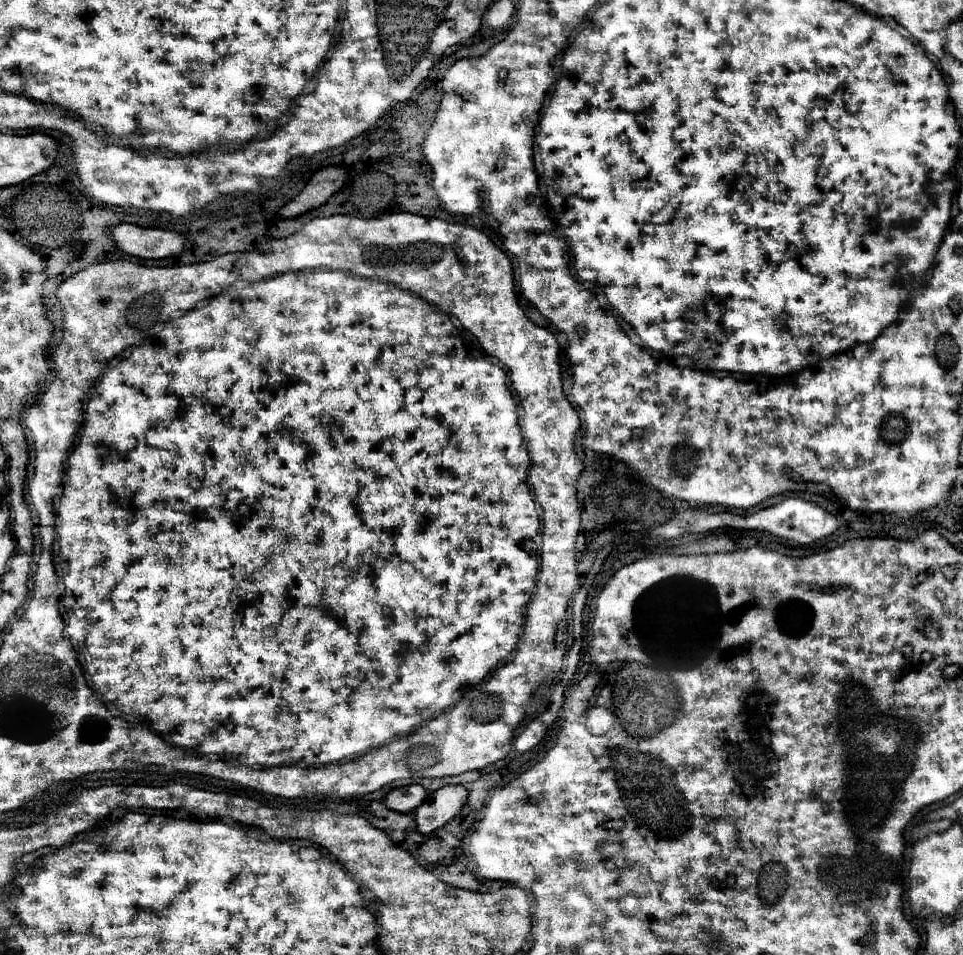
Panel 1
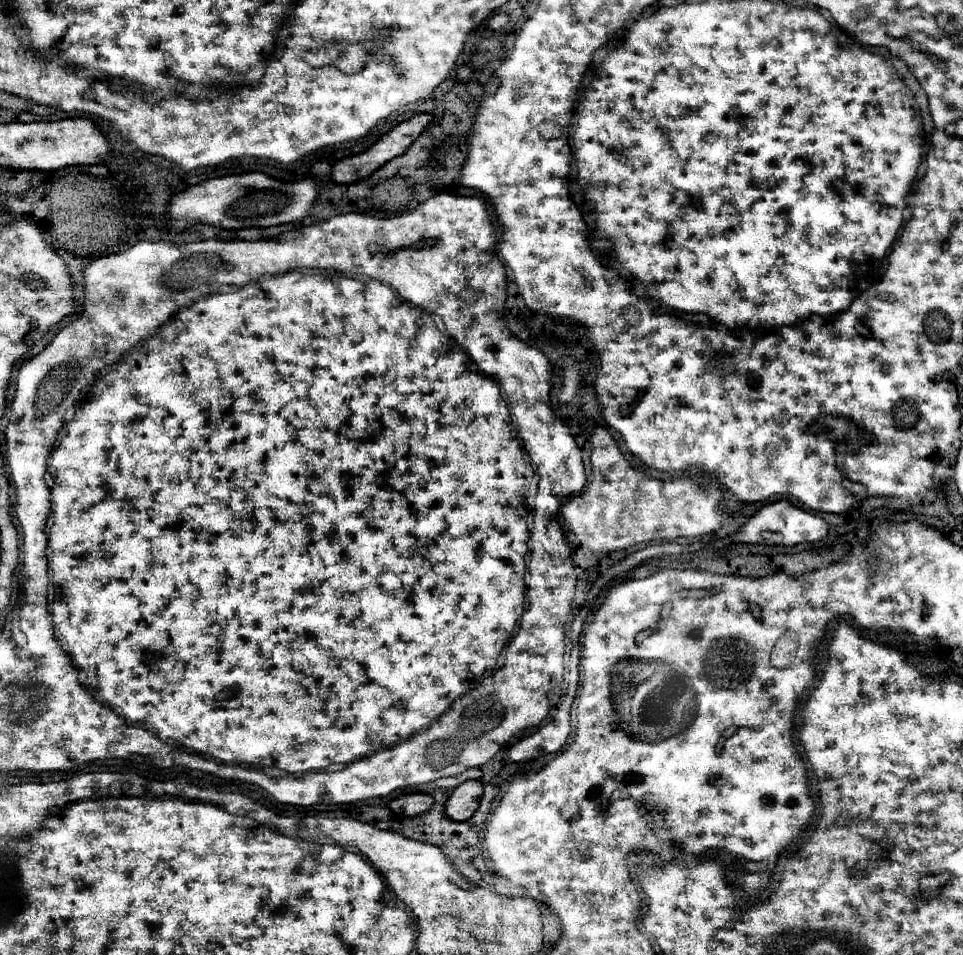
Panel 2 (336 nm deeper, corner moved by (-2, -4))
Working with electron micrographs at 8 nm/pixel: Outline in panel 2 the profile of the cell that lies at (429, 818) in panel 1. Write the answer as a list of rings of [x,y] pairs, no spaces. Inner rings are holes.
[[[477,780],[463,782],[459,788],[453,790],[449,800],[445,802],[445,814],[451,820],[469,820],[473,812],[479,808],[479,798],[483,794],[483,786]]]

